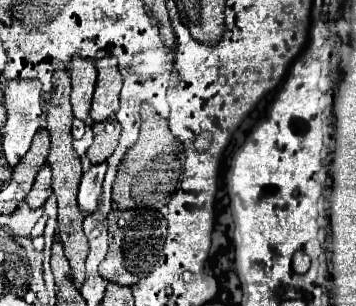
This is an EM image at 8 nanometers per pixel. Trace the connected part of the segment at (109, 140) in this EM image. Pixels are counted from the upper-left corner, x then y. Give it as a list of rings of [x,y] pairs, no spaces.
[[[108,118],[104,122],[94,122],[92,130],[94,130],[94,144],[88,148],[86,156],[90,158],[92,164],[100,164],[100,162],[106,162],[106,158],[118,146],[122,128],[120,128],[118,120]]]

